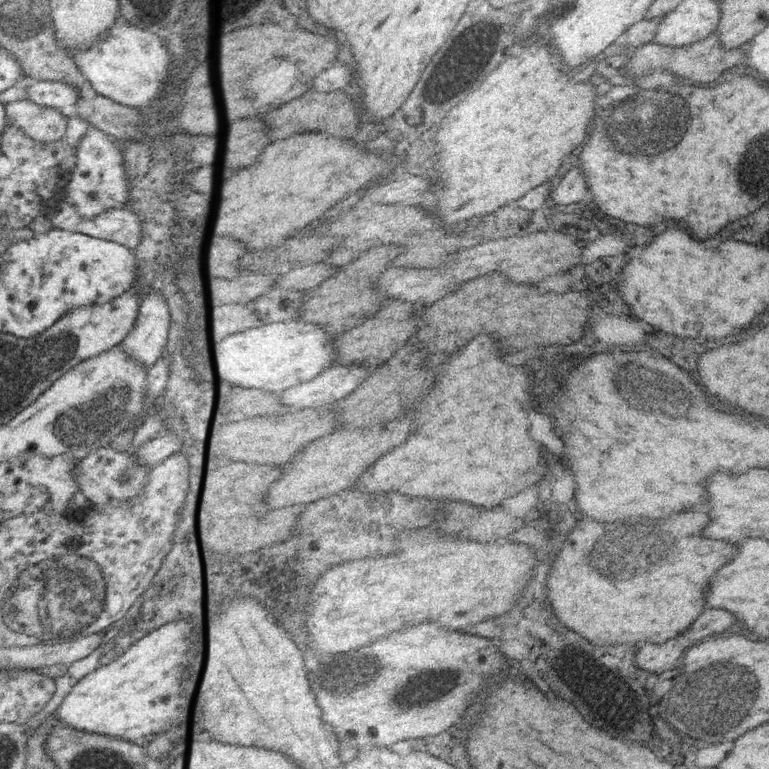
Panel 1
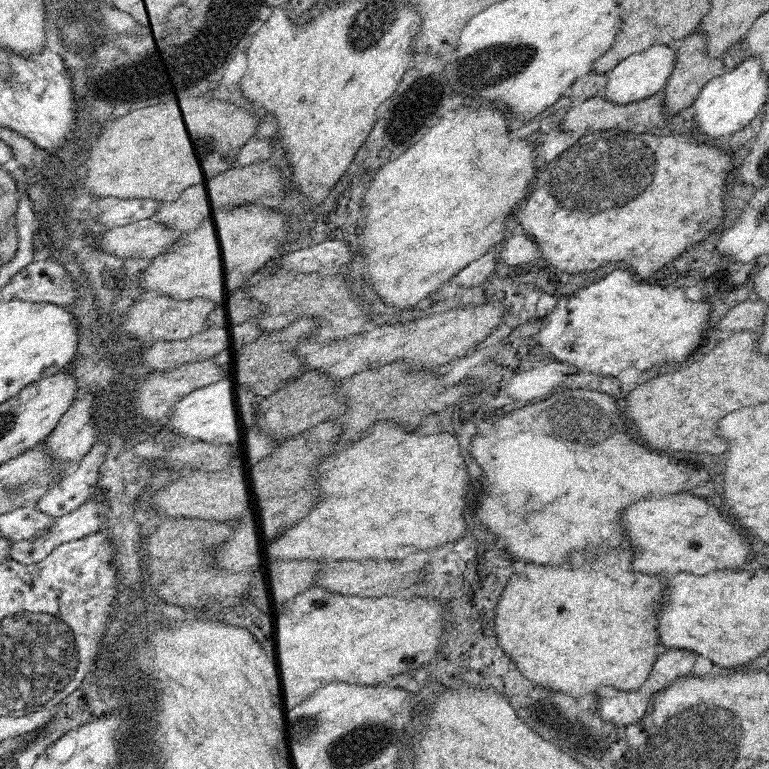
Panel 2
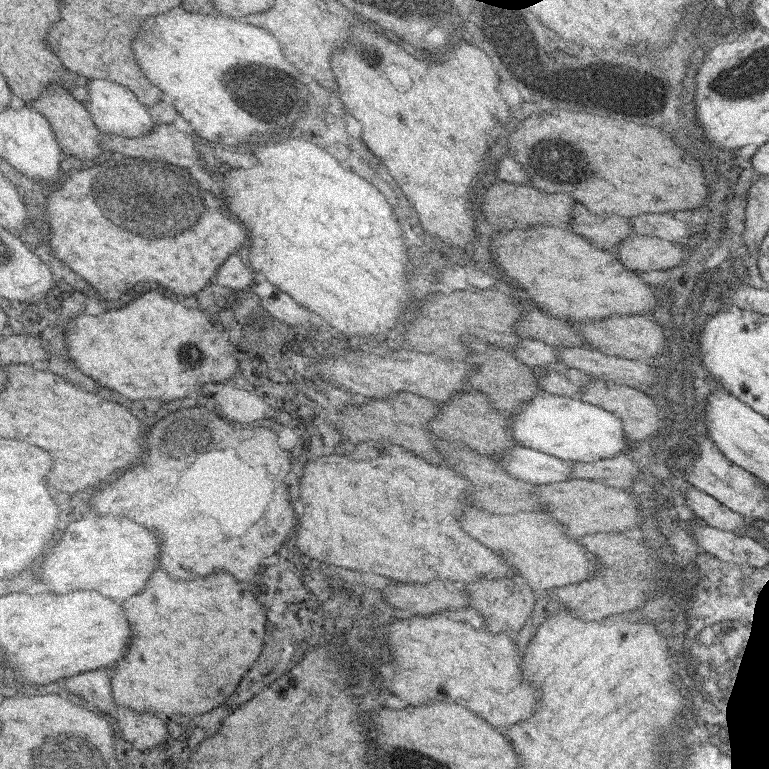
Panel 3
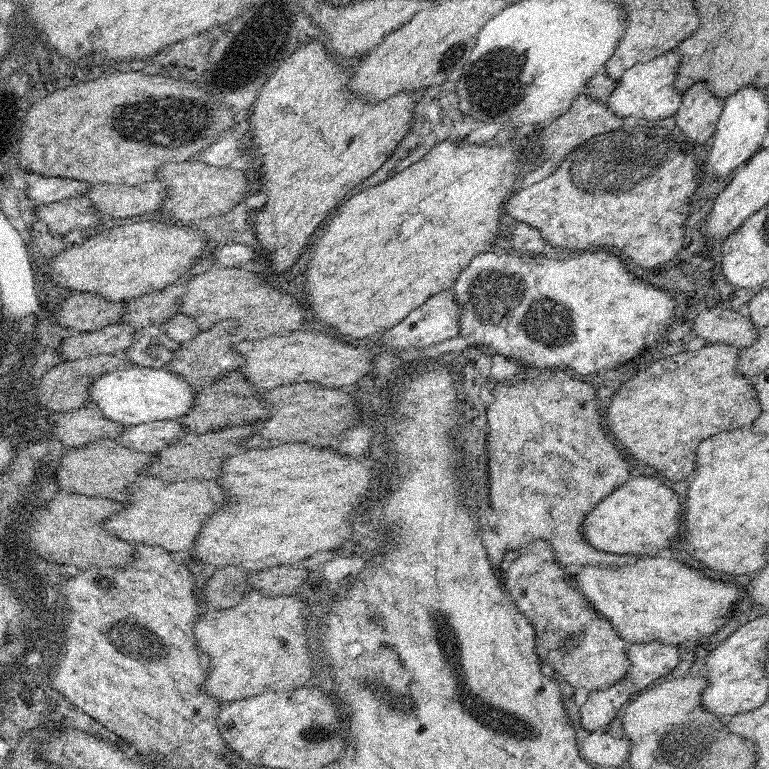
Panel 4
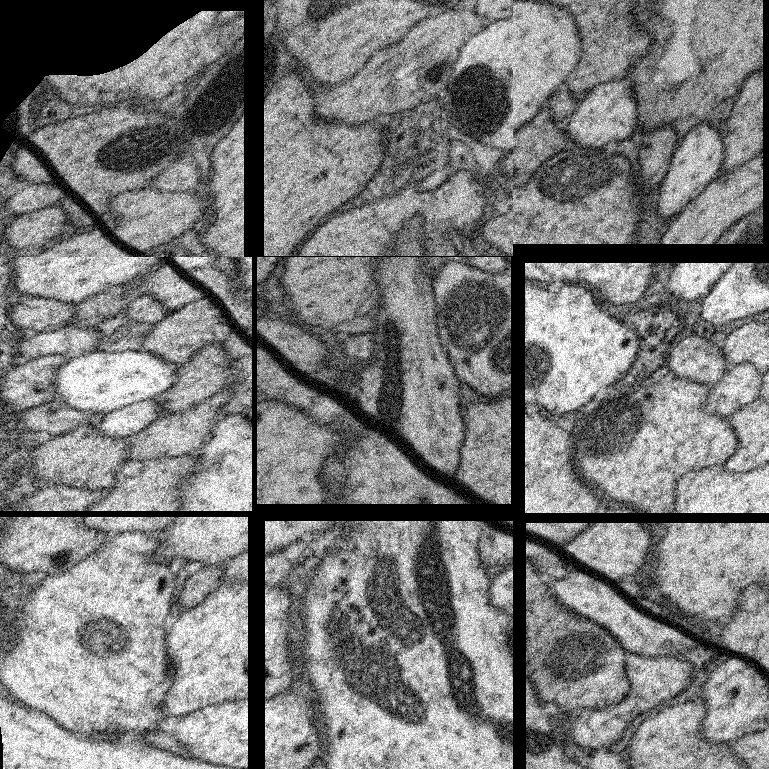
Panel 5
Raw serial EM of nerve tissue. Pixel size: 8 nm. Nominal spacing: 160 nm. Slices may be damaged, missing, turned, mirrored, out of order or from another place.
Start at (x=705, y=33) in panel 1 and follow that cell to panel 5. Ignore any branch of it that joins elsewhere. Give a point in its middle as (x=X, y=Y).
(x=610, y=111)

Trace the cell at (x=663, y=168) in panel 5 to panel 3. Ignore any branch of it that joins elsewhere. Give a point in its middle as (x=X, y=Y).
(x=76, y=137)

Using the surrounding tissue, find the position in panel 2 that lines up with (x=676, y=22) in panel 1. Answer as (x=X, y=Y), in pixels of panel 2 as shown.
(x=643, y=65)

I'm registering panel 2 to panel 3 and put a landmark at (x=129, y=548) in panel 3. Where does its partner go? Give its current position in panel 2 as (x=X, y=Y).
(x=619, y=530)

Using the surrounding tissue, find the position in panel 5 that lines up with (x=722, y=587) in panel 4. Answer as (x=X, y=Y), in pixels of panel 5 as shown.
(x=723, y=619)

